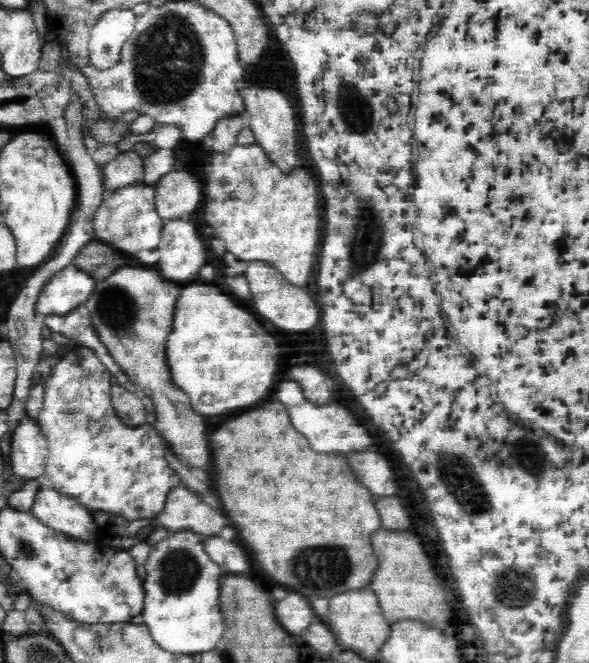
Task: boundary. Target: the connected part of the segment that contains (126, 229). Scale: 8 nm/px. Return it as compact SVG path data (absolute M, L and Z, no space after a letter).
M144 182L109 192L98 207L94 218L96 238L128 254L134 254L142 248L156 250L162 236L163 224L164 219L159 215L155 205L155 187Z

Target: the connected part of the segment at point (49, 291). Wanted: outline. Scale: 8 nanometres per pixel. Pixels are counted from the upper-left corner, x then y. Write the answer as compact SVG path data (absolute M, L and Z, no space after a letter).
M72 262L46 283L37 300L36 312L45 314L46 317L68 314L92 296L96 283L97 280Z

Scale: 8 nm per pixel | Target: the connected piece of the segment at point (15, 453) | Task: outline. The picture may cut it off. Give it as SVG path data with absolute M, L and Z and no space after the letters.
M27 416L13 434L11 465L17 481L26 483L45 474L47 440L35 420Z

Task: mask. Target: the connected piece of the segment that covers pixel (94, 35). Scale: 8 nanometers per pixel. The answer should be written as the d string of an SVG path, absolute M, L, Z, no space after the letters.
M112 8L100 15L89 34L89 60L96 68L116 64L124 42L135 29L136 19L132 8Z

